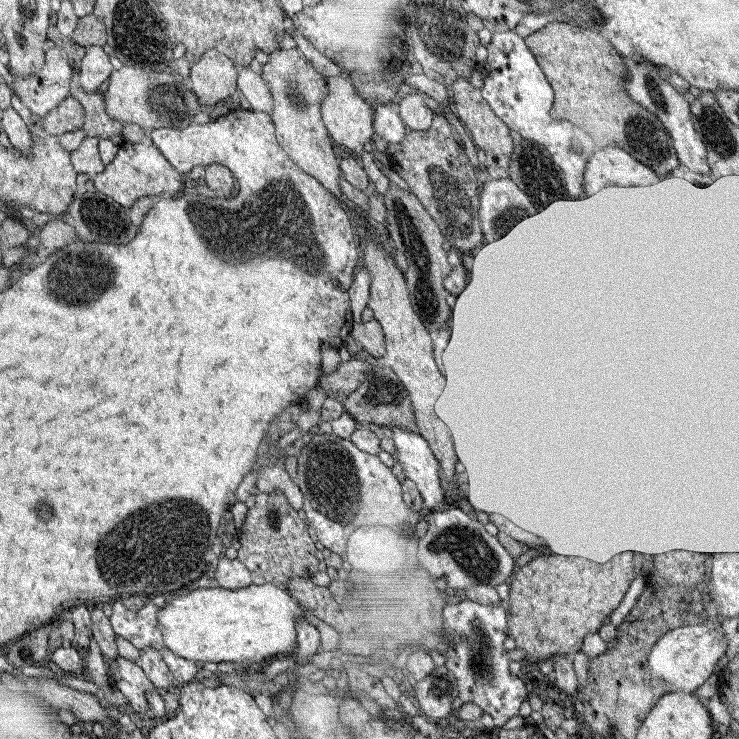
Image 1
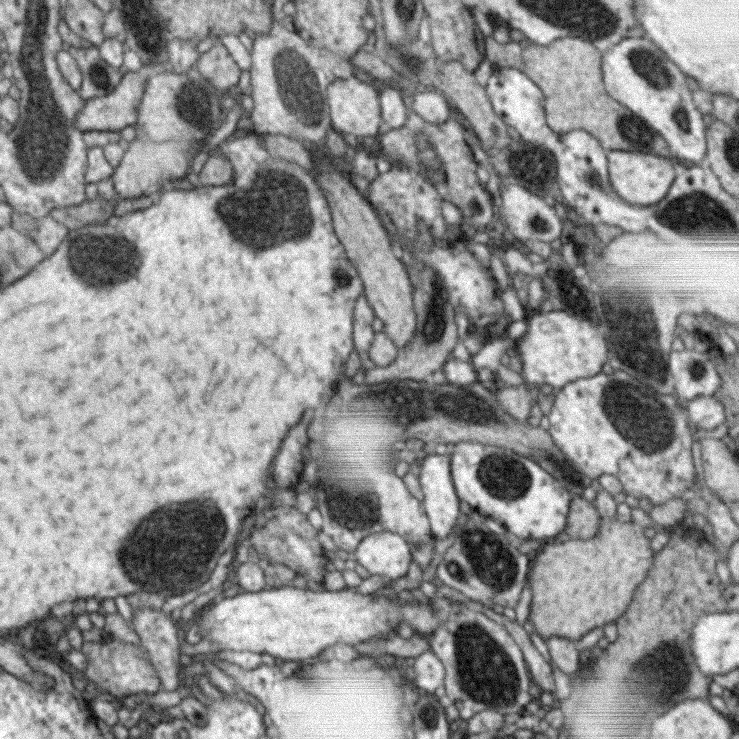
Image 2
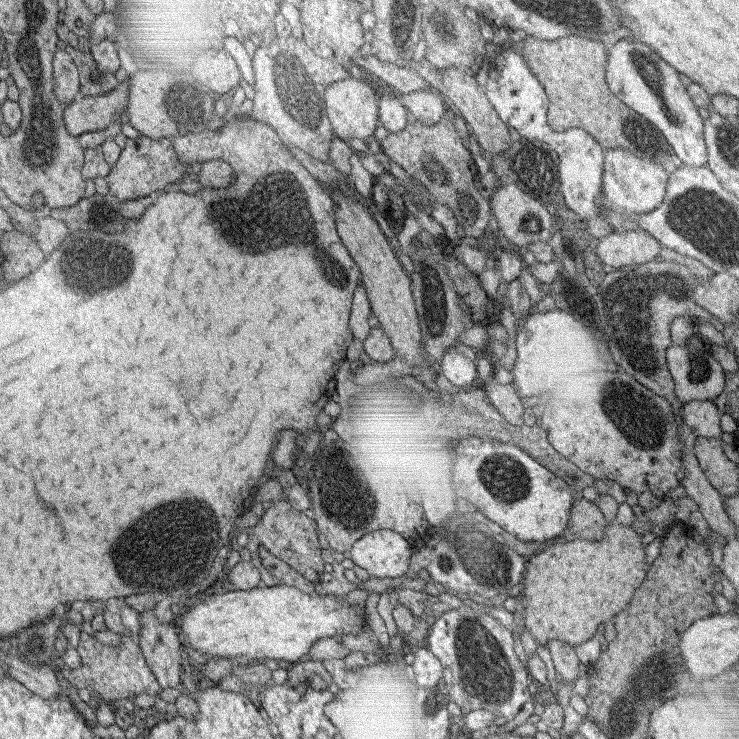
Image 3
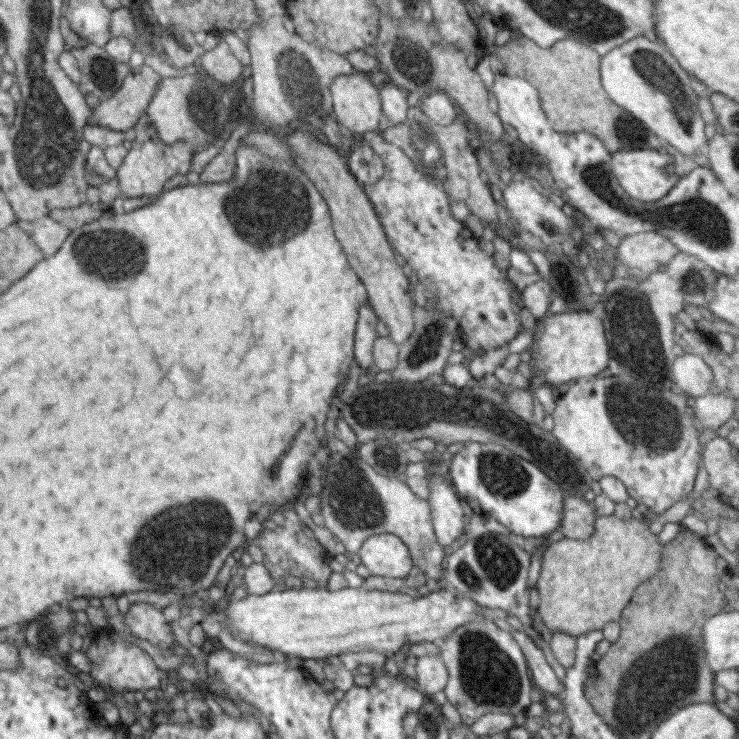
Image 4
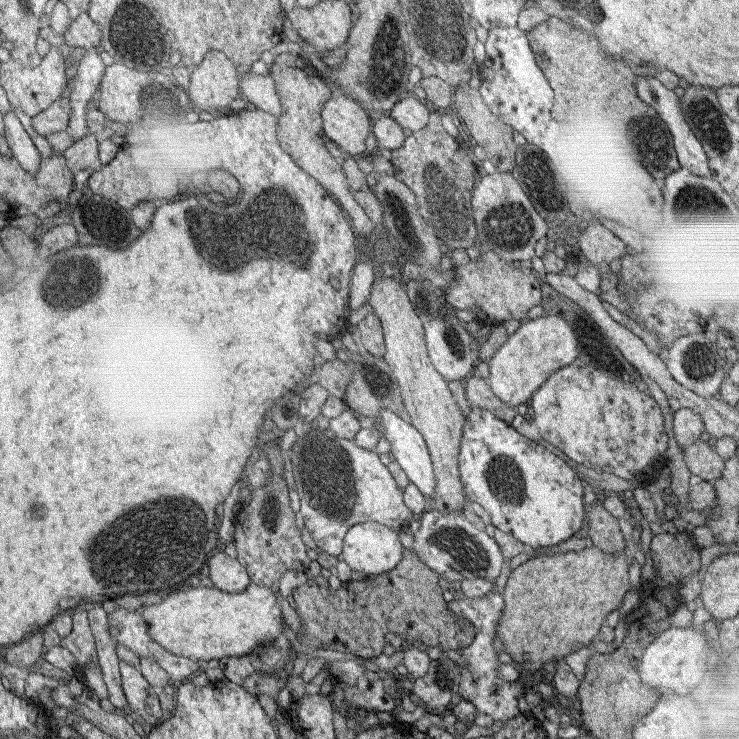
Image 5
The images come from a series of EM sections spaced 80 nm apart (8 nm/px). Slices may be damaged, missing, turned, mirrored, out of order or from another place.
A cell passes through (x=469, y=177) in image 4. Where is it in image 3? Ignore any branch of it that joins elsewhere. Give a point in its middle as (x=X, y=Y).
(x=434, y=155)

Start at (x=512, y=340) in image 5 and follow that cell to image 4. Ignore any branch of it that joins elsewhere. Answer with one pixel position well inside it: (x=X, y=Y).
(x=572, y=345)

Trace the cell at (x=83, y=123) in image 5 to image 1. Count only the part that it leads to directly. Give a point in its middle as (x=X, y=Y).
(x=96, y=67)

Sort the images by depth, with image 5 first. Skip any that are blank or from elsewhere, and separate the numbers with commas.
5, 1, 3, 2, 4

